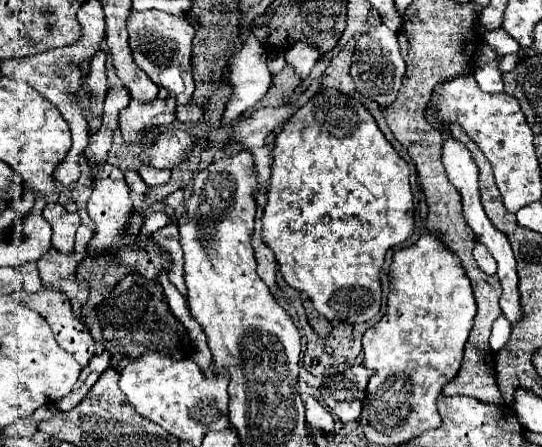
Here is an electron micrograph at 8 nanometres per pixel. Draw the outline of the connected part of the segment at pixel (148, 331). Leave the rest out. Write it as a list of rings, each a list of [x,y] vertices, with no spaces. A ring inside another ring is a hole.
[[[127,274],[115,284],[109,298],[105,298],[95,312],[103,328],[103,346],[105,350],[111,350],[111,368],[117,372],[127,368],[147,350],[169,354],[175,360],[183,360],[193,354],[193,344],[187,336],[187,330],[169,310],[167,298],[157,280],[145,280],[137,274]]]

